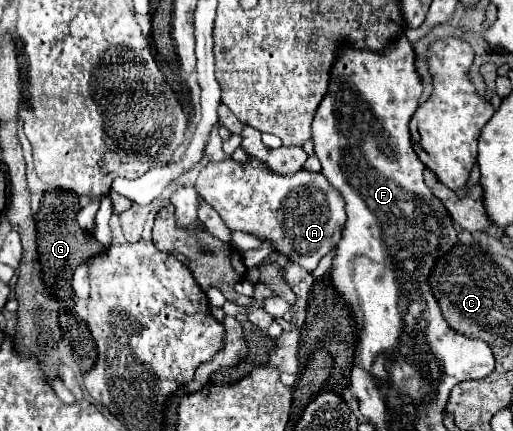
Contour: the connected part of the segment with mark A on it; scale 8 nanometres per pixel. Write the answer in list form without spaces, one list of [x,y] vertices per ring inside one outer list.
[[[226,159],[220,163],[210,161],[196,179],[196,191],[218,211],[228,229],[246,231],[260,239],[270,239],[276,247],[276,253],[302,265],[306,271],[314,271],[320,259],[338,245],[346,223],[342,193],[334,189],[322,173],[310,173],[306,169],[294,175],[274,175],[264,163],[258,163],[256,159],[248,159],[246,165],[240,165],[234,159]]]

